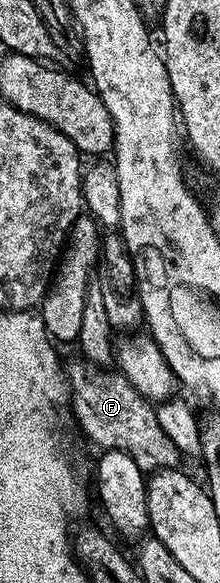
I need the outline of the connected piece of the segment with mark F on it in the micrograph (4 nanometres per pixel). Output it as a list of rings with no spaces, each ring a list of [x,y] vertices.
[[[81,358],[67,368],[71,381],[71,412],[74,417],[77,415],[90,442],[98,444],[101,450],[131,454],[131,458],[135,458],[135,466],[146,474],[177,468],[183,455],[163,432],[157,408],[139,395],[127,377],[111,372]]]

